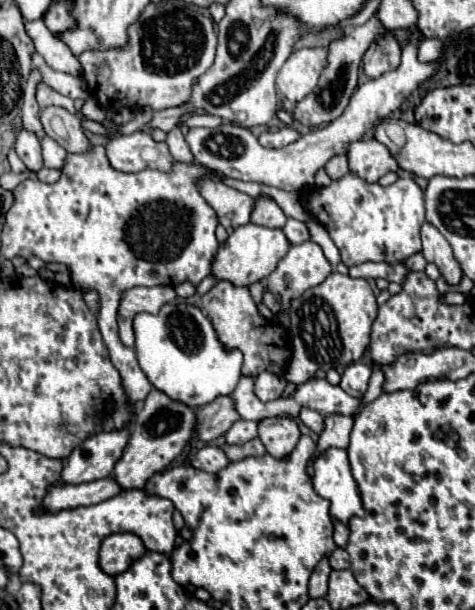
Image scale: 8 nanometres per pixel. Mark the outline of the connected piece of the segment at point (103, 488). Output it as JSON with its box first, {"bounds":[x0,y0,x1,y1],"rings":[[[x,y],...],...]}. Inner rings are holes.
{"bounds":[44,476,120,510],"rings":[[[114,476],[82,482],[82,484],[64,484],[64,486],[52,486],[44,498],[46,510],[68,510],[76,506],[90,506],[104,502],[120,492],[120,484],[114,480]]]}

